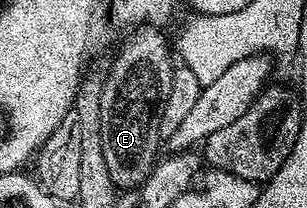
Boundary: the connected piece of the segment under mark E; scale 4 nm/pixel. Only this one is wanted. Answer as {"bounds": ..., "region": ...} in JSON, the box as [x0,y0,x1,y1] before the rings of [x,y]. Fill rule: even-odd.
{"bounds":[101,25,174,188],"region":[[[140,25],[116,55],[112,68],[107,68],[102,89],[101,137],[102,154],[110,177],[117,188],[137,187],[158,162],[156,150],[162,147],[160,110],[166,93],[170,93],[170,77],[174,66],[174,51],[155,31],[155,26]]]}

